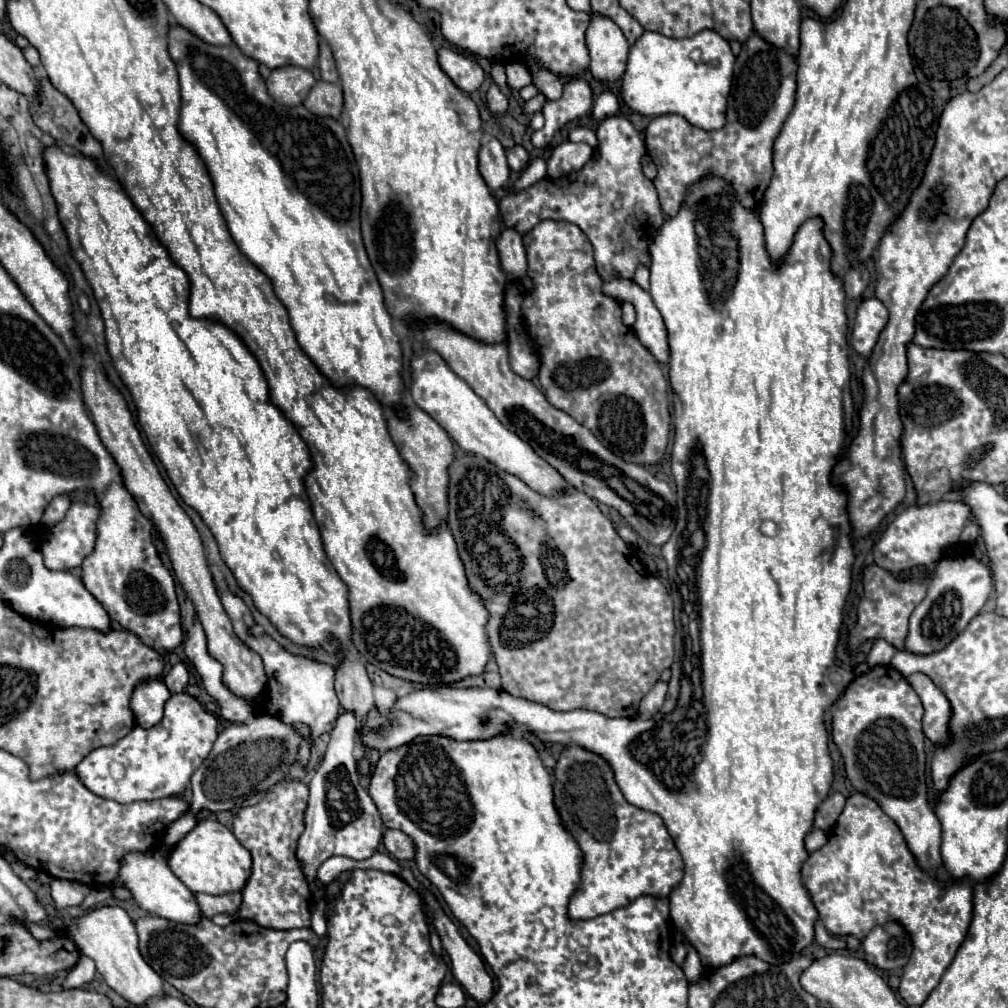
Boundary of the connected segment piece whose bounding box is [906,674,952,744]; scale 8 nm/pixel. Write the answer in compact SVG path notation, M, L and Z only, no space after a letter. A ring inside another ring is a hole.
M912 674L906 680L910 682L910 686L916 690L916 694L922 700L924 734L934 744L946 744L950 740L950 734L948 734L948 722L950 722L950 716L952 716L950 702L946 700L942 690L936 688L934 682L926 674Z

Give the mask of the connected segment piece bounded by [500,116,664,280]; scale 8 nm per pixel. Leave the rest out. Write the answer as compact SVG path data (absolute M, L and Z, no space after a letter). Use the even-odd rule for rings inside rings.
M610 116L600 122L596 134L600 158L592 158L566 178L544 178L530 188L508 192L500 202L500 214L504 224L514 226L520 234L526 234L544 218L572 222L588 234L594 246L598 274L604 280L614 276L632 278L638 264L650 266L644 234L660 226L664 214L652 180L642 174L640 160L646 154L646 146L632 122L624 116Z

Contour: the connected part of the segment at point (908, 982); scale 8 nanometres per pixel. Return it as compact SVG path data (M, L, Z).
M852 794L846 800L846 808L830 830L828 842L820 850L812 852L810 858L804 862L802 880L810 890L820 920L834 936L852 934L858 940L864 940L874 926L886 924L888 920L898 920L900 924L904 924L914 944L912 958L908 966L904 966L900 982L900 996L908 1006L920 1006L940 984L940 978L952 964L956 950L964 942L972 920L972 884L968 880L956 880L952 886L942 886L934 876L924 874L918 868L912 852L908 850L900 828L890 816L882 812L882 808L872 798L864 794Z

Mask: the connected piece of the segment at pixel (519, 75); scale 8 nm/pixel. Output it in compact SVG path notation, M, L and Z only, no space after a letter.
M524 62L506 64L506 78L508 78L508 86L514 90L522 90L524 86L528 86L532 82L530 70Z

